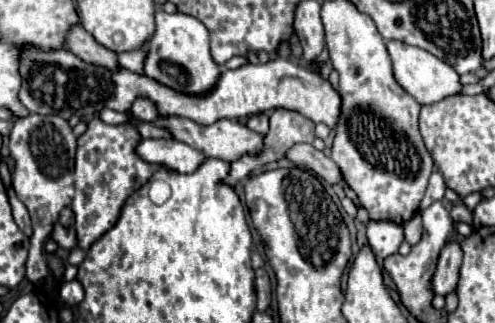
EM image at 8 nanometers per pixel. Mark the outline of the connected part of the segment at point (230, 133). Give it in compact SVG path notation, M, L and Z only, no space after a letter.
M162 116L156 118L154 124L158 128L166 128L174 140L184 142L188 146L192 146L194 150L202 152L206 158L220 158L220 160L238 160L244 154L260 154L264 150L264 136L258 132L252 132L248 126L240 124L240 122L232 122L232 120L218 120L212 126L200 126L188 118L180 118L180 116Z

